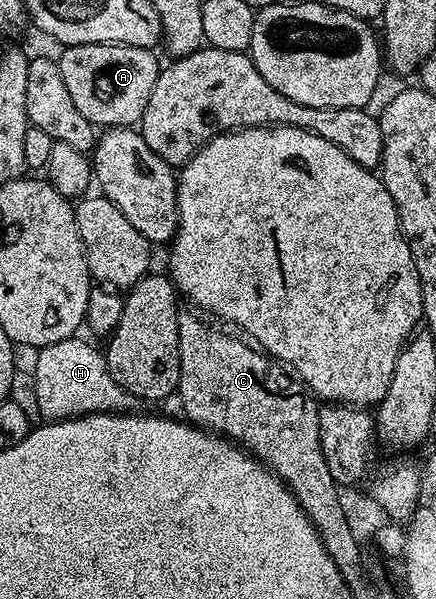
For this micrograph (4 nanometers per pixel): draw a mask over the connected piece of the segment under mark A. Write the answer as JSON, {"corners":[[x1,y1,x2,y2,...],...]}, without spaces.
{"corners":[[69,45,63,52,58,64,66,91,93,126,132,127,139,122,162,68,153,50,129,45]]}

